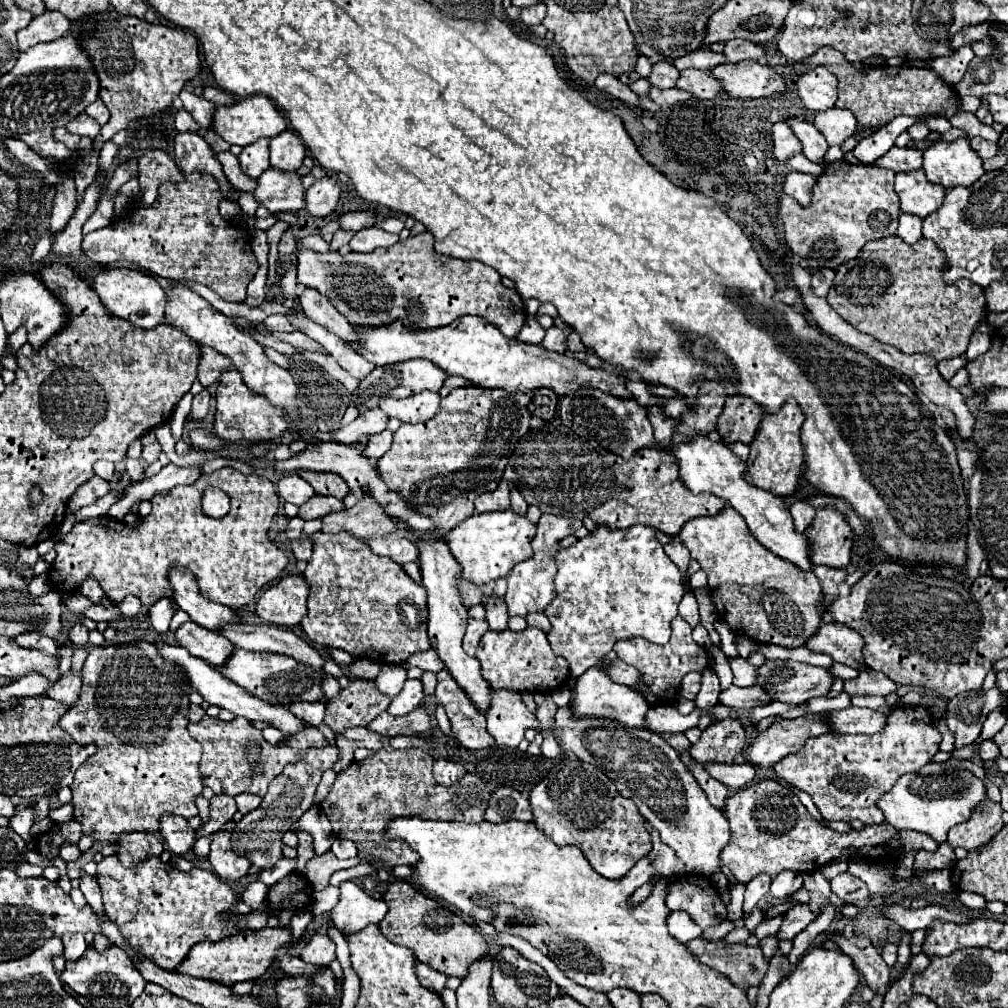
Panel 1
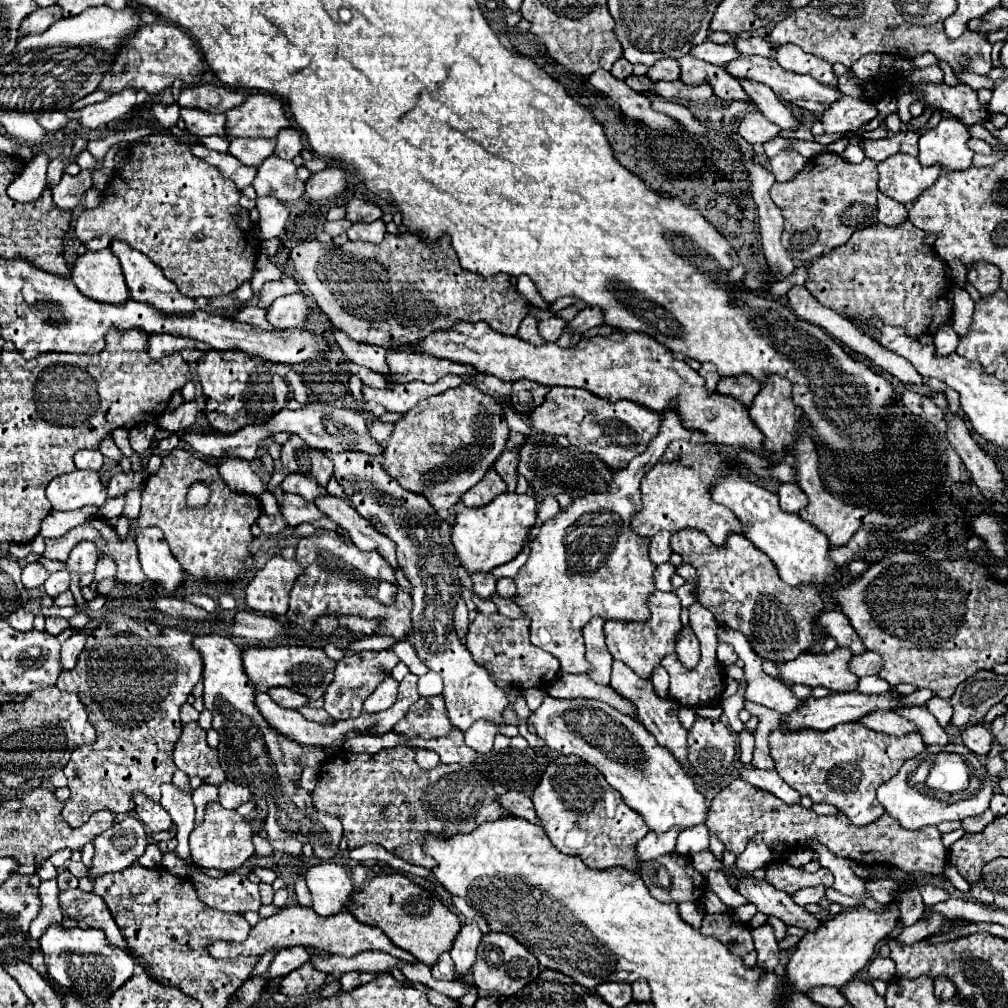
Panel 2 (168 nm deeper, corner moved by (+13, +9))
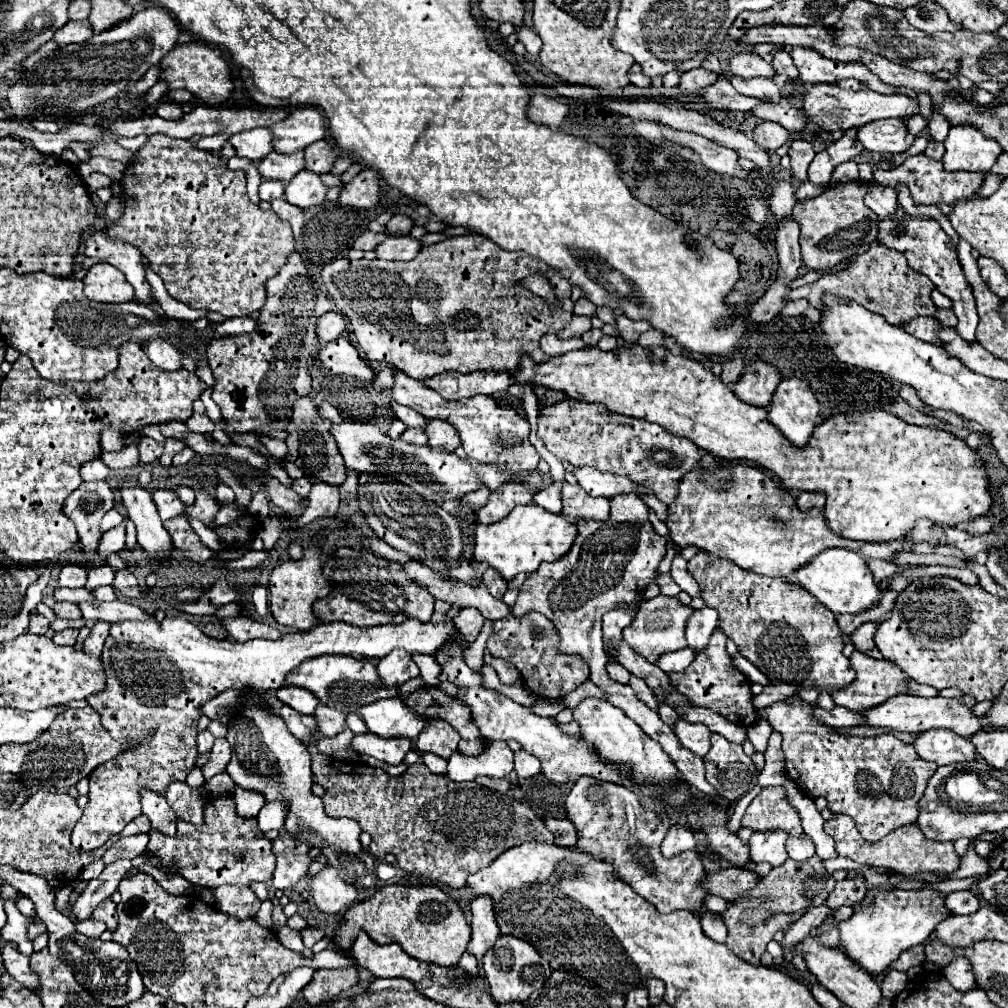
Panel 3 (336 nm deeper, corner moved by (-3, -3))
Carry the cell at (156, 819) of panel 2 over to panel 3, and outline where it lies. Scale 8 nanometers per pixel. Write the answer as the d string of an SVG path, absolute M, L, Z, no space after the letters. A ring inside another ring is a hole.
M144 790L140 796L142 796L142 812L150 818L152 828L160 830L166 836L174 836L178 818L174 810L168 806L166 798L150 790Z

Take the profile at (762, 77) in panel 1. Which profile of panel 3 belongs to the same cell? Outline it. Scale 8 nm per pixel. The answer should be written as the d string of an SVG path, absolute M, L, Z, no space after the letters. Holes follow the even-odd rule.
M812 84L806 94L802 94L804 112L810 122L818 124L820 128L834 132L834 130L848 130L854 126L864 126L868 122L880 120L880 118L910 118L918 114L918 102L910 100L904 94L896 96L884 96L878 92L872 92L868 88L862 88L858 92L848 92L838 88L836 84Z

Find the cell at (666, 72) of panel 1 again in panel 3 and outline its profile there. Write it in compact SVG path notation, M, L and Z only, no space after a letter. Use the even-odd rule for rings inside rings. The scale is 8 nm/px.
M694 68L694 70L688 70L680 76L680 82L678 82L678 90L682 92L698 92L710 84L714 84L718 80L718 76L714 72L708 72L704 68Z

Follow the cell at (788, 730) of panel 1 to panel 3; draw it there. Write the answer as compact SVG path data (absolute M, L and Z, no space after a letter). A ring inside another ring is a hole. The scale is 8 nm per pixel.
M892 696L886 702L868 708L864 712L860 712L864 716L864 726L874 726L874 728L892 728L892 730L900 730L900 732L924 732L928 728L948 728L952 732L956 732L958 736L972 736L978 730L982 730L982 720L974 718L970 708L962 706L958 698L920 698L920 696Z

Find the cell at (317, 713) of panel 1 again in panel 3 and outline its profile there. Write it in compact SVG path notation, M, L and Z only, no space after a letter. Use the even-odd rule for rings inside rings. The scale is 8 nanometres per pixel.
M282 686L276 690L276 698L284 704L288 704L290 708L294 708L296 712L300 714L314 714L316 706L318 706L318 700L312 692L304 690L304 688L298 688L298 686Z

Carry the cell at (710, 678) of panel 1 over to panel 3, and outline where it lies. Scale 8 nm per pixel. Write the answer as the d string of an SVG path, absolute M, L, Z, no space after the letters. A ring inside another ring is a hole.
M704 606L702 610L696 610L694 616L688 620L688 628L686 628L688 648L692 648L694 652L702 652L708 646L712 630L716 628L716 620L718 614L712 608Z

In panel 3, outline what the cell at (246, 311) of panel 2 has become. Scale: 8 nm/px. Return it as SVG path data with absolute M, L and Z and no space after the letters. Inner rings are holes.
M230 318L230 320L226 320L226 322L222 322L222 324L218 324L216 328L214 328L214 332L218 334L218 336L234 336L234 334L248 334L248 332L252 332L252 330L256 330L258 326L256 326L256 322L254 320L250 320L250 318Z

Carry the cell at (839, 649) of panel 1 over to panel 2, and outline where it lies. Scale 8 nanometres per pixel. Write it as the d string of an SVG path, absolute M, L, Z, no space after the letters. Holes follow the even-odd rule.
M830 610L830 612L820 614L820 618L816 620L816 632L826 632L838 642L838 646L846 646L854 654L866 652L860 636L856 634L856 630L852 628L850 620L846 618L842 610Z

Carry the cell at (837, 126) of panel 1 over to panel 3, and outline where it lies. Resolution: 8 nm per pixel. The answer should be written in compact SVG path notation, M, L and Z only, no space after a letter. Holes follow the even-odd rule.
M898 118L876 120L872 124L864 124L856 132L856 140L870 152L880 154L898 154L908 150L906 142L906 122Z

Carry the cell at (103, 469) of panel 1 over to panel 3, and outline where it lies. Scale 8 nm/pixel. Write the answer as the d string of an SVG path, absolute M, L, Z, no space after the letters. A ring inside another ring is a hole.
M96 458L92 462L86 462L80 470L80 476L82 480L86 482L92 482L92 480L106 480L110 476L110 468L104 464L102 458Z

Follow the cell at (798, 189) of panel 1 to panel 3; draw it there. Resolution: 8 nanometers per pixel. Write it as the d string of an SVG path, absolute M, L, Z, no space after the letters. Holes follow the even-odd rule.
M794 140L790 144L790 158L792 158L792 176L800 182L808 180L808 166L814 160L816 152L810 142L806 140Z

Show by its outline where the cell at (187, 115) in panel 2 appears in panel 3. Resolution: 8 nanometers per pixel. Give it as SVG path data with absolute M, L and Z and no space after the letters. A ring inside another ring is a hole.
M252 128L248 132L240 132L236 136L230 136L228 142L234 146L236 156L244 156L250 160L262 160L272 152L272 134L266 132L266 128Z

